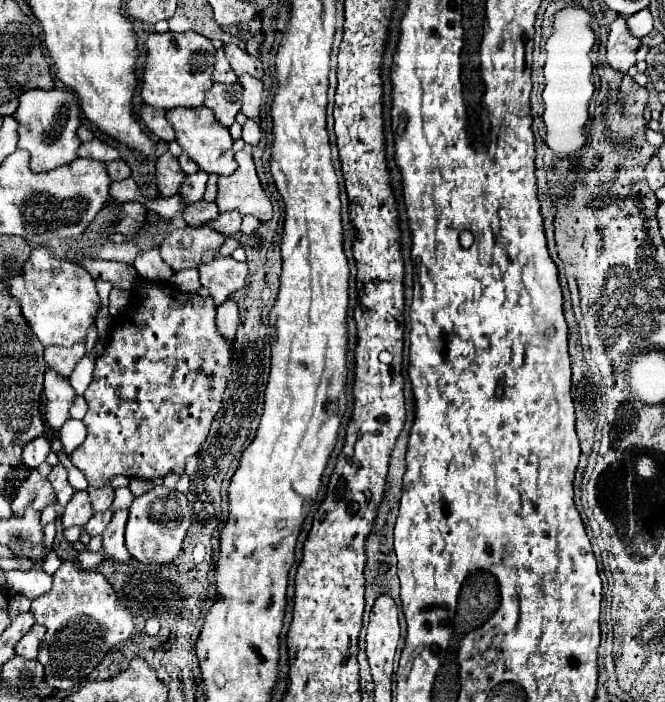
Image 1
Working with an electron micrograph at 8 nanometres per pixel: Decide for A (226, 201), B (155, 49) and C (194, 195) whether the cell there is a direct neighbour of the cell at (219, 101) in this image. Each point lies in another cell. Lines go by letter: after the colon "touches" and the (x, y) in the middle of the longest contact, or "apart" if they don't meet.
A: apart
B: touches (205, 94)
C: apart

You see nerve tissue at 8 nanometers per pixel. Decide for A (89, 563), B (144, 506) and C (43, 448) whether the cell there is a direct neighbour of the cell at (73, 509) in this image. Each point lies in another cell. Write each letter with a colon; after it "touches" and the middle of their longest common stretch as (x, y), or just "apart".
A: apart
B: apart
C: apart

